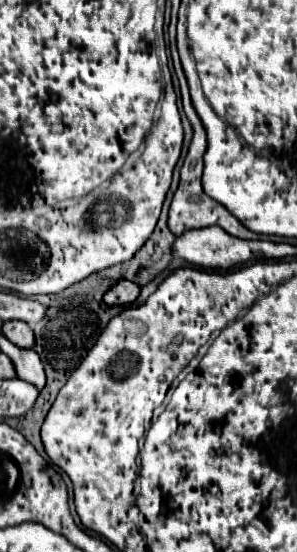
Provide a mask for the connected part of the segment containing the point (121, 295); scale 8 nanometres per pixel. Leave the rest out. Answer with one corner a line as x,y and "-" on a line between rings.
119,279
103,295
103,301
107,305
127,305
127,303
133,303
137,297
139,297
139,285
135,285
133,281
127,281
127,279

